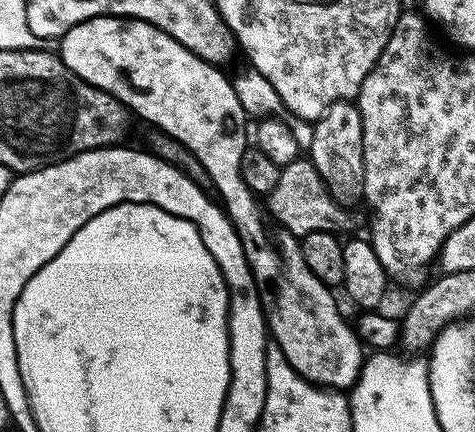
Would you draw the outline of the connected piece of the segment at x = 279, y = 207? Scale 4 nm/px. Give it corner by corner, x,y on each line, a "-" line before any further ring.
299,156
294,162
280,167
277,183
269,190
267,200
269,200
267,210
274,223
282,231
290,230
294,236
310,234
316,230
342,232
341,230
349,226
349,214
341,207
344,205
330,194
319,172
305,156

